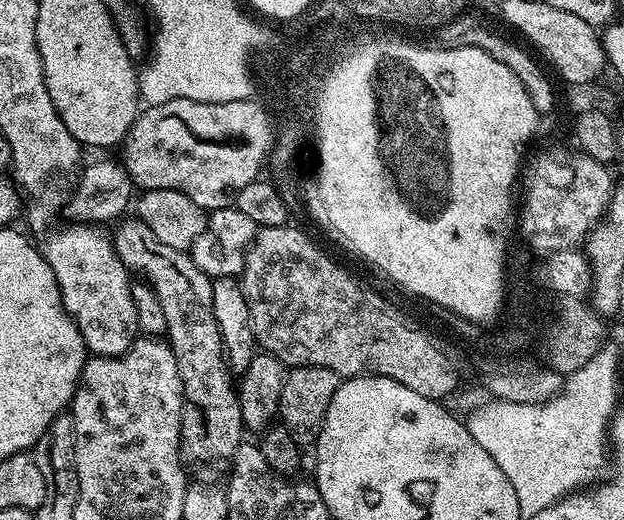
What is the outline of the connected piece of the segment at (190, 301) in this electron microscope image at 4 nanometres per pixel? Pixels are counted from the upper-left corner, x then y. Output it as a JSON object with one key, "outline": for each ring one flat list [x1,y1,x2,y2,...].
{"outline":[[131,219,131,221,124,222,123,225,119,227,118,234,113,234,112,242,114,244,114,250,118,252,118,258,126,264,127,270,129,270,131,274,137,275,141,280,145,281,147,285,152,286,156,291,156,299,160,299,160,307,164,307,164,319,166,320,165,336,168,338,170,350,176,355,176,367,180,375,182,396,185,401,185,404,182,406,181,450,183,454,185,454,187,458,199,457,202,461,214,461,217,457,226,457,226,459,233,458,237,449,244,444,244,437,242,437,242,433,244,434,244,426,242,424,242,416,240,415,240,403,238,402,236,381,232,376,230,366,226,364,226,350,222,347,220,327,216,323,216,311,212,311,212,287,214,286,214,281,204,271,200,271,200,267,196,267,194,258,190,256,189,252,168,247,168,243,160,243,160,239,156,239,156,235,152,235,152,231,148,231,148,227,143,221]]}

